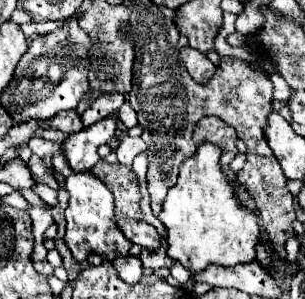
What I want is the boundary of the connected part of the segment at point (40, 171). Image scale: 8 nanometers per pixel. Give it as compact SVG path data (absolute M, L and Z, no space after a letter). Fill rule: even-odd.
M32 155L32 157L30 157L30 161L28 161L28 169L30 169L30 173L32 173L34 181L38 181L38 183L46 183L48 187L58 189L58 183L56 183L56 179L54 179L52 171L46 167L46 163L44 163L40 157Z

